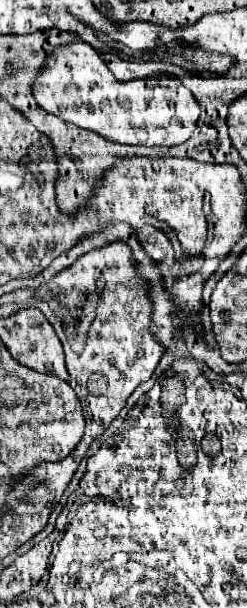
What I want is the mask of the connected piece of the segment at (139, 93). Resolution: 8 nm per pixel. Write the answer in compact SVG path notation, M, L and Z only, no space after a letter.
M74 41L72 45L66 45L66 47L76 47L76 49L80 49L80 51L68 51L68 57L66 57L66 53L64 51L54 51L52 55L50 55L50 65L46 63L46 69L42 71L42 75L36 79L36 83L34 83L34 97L36 97L36 101L38 101L38 105L42 107L42 109L46 109L48 113L56 113L56 115L60 115L60 117L64 117L64 121L70 121L70 123L74 123L74 125L78 125L78 127L88 127L88 129L92 129L92 131L96 131L96 133L102 133L104 137L108 137L108 139L112 139L112 141L126 141L126 143L136 143L136 145L178 145L178 143L184 143L186 141L186 137L190 137L192 135L192 131L196 129L196 121L198 121L198 107L192 107L192 97L188 97L188 89L180 83L180 79L174 79L174 77L162 77L162 79L134 79L126 82L118 81L112 72L106 67L105 62L100 57L100 54L96 49L90 49L90 45L86 45L84 41Z

